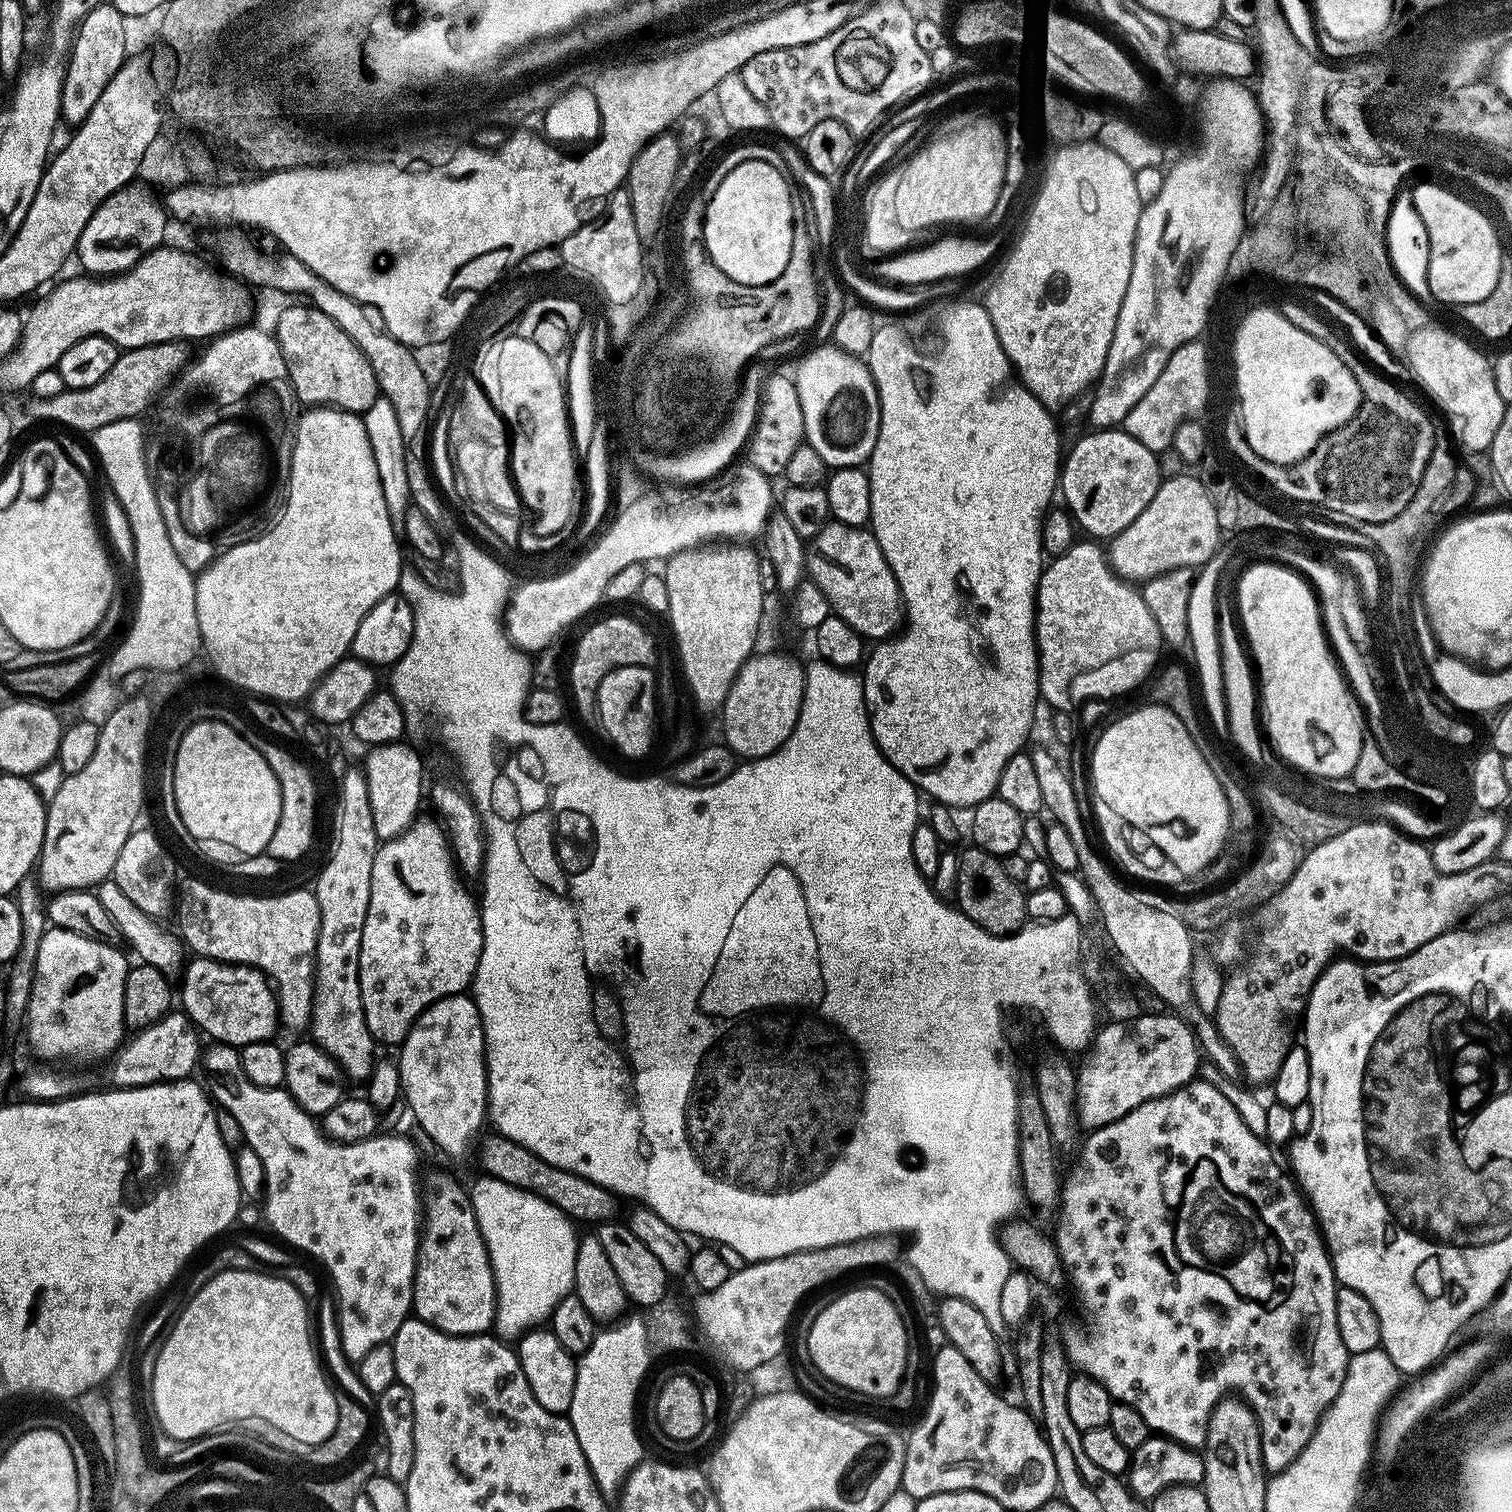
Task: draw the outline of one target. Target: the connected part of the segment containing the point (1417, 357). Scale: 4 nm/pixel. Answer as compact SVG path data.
M1420 328L1411 333L1406 364L1411 375L1426 391L1432 400L1448 415L1450 435L1457 445L1465 448L1468 454L1484 454L1502 426L1505 405L1494 386L1492 360L1484 357L1474 345L1444 328Z

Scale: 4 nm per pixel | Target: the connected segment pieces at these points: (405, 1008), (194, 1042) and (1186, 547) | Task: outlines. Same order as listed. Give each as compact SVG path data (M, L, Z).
M417 818L401 836L393 840L383 841L377 847L374 858L374 870L370 874L370 906L366 910L366 926L362 926L362 950L358 958L360 967L360 989L362 990L362 1010L366 1014L366 1026L370 1026L370 1034L373 1040L381 1045L393 1044L399 1046L408 1037L413 1022L426 1011L434 1002L438 1002L447 996L461 995L471 985L478 958L482 954L482 926L480 925L480 905L477 897L471 896L464 889L464 884L459 880L457 869L454 867L454 857L450 851L450 845L439 823L431 824L428 820Z
M172 1010L167 1016L163 1016L156 1024L151 1024L149 1028L139 1029L132 1041L121 1043L118 1051L111 1057L112 1065L108 1068L109 1085L117 1088L144 1088L147 1084L167 1084L173 1080L187 1080L193 1075L192 1071L197 1071L202 1060L202 1047L200 1040L202 1036L194 1027L191 1020L184 1015L183 1011Z
M1195 475L1164 480L1146 510L1142 510L1126 530L1111 537L1112 549L1109 547L1106 555L1113 573L1128 582L1143 582L1170 570L1199 569L1221 547L1216 507L1211 494Z

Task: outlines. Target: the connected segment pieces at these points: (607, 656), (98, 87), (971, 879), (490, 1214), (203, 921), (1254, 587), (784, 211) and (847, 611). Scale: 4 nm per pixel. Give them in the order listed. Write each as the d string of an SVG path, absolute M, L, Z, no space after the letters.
M608 616L597 624L592 624L580 636L576 644L576 653L572 656L572 669L567 669L566 680L572 683L572 696L576 699L576 708L584 720L596 716L596 691L606 678L616 668L622 666L655 665L656 644L652 636L636 620L628 616Z
M110 2L97 3L96 7L91 8L80 21L78 31L70 44L70 55L67 57L64 68L64 85L60 91L60 114L63 123L72 124L71 126L78 126L82 123L90 114L90 110L94 110L94 102L102 98L102 90L106 90L110 78L114 78L114 74L120 72L120 68L129 55L128 32L124 29L124 24L126 24L126 18Z
M968 846L956 864L956 900L955 903L960 911L966 914L966 918L973 920L979 928L986 930L991 936L1010 936L1020 931L1028 920L1028 902L1022 884L1006 874L1001 857L975 846Z
M493 1178L484 1179L486 1180L480 1180L473 1188L470 1188L470 1195L481 1236L488 1248L492 1273L496 1279L494 1328L501 1337L516 1338L529 1328L543 1325L551 1317L557 1302L573 1291L578 1240L575 1235L572 1237L573 1221L550 1202L512 1185L507 1185L506 1182Z
M204 880L178 884L179 935L197 957L259 968L274 985L278 1020L290 1031L307 1029L316 995L316 947L320 910L315 891L296 888L281 896L239 896L211 888Z
M1256 562L1251 566L1253 568L1246 569L1240 576L1240 620L1244 623L1245 633L1243 632L1243 635L1246 637L1246 644L1250 649L1255 671L1258 673L1258 692L1262 697L1262 724L1266 729L1267 739L1272 739L1277 754L1288 763L1285 765L1291 766L1293 769L1307 772L1309 776L1322 776L1329 781L1336 780L1339 776L1351 777L1355 763L1358 762L1358 756L1362 754L1362 746L1366 737L1366 713L1360 707L1360 701L1357 700L1355 692L1352 691L1330 647L1330 641L1324 630L1324 621L1320 615L1317 594L1312 584L1299 571L1293 570L1291 567L1281 566L1276 562Z
M738 165L723 178L712 197L708 212L708 233L702 245L714 266L724 275L736 280L768 280L772 277L772 264L778 264L780 256L788 256L790 209L788 192L783 190L786 176L777 168Z
M829 522L814 538L814 544L819 555L844 567L849 573L846 582L851 587L844 590L848 599L836 599L835 615L846 621L861 638L872 639L872 642L889 639L901 627L906 613L900 598L900 587L878 546L876 535L864 526L855 528L849 524Z

